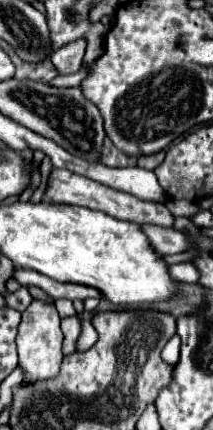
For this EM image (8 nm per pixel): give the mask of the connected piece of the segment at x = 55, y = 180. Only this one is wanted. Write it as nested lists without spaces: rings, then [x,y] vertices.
[[[52,169],[46,185],[46,199],[52,203],[64,203],[64,205],[78,205],[78,207],[88,207],[94,211],[102,211],[114,219],[120,221],[130,221],[136,225],[160,225],[160,227],[172,227],[174,225],[174,215],[166,209],[162,203],[148,203],[142,199],[136,199],[128,193],[114,191],[102,183],[96,183],[92,179],[86,179],[82,175],[74,175],[66,169]]]

